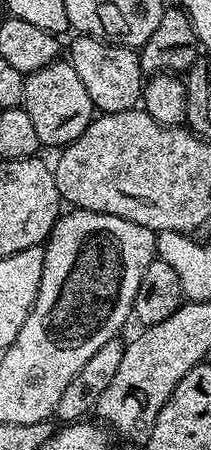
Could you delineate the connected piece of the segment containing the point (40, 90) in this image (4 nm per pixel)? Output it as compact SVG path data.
M58 58L26 75L23 107L27 114L31 114L31 122L39 133L39 142L46 149L61 150L75 143L83 134L83 130L87 130L95 115L91 94L87 94L87 86L79 82L75 66L65 58Z

